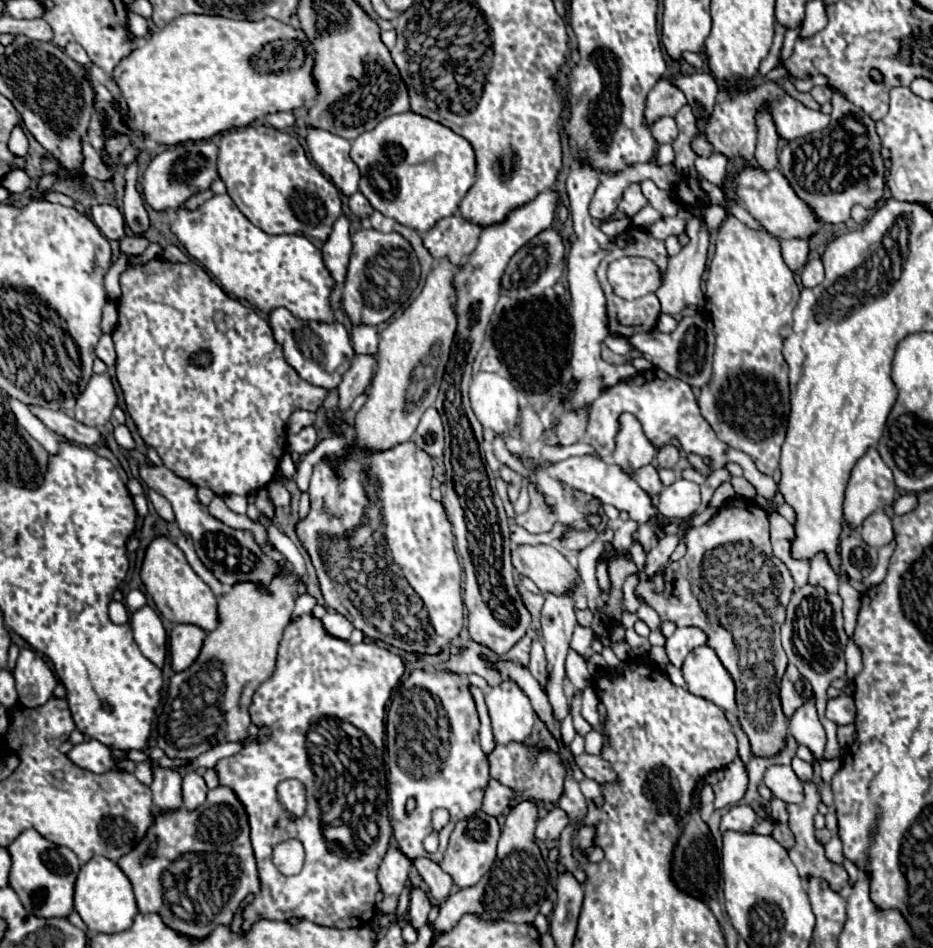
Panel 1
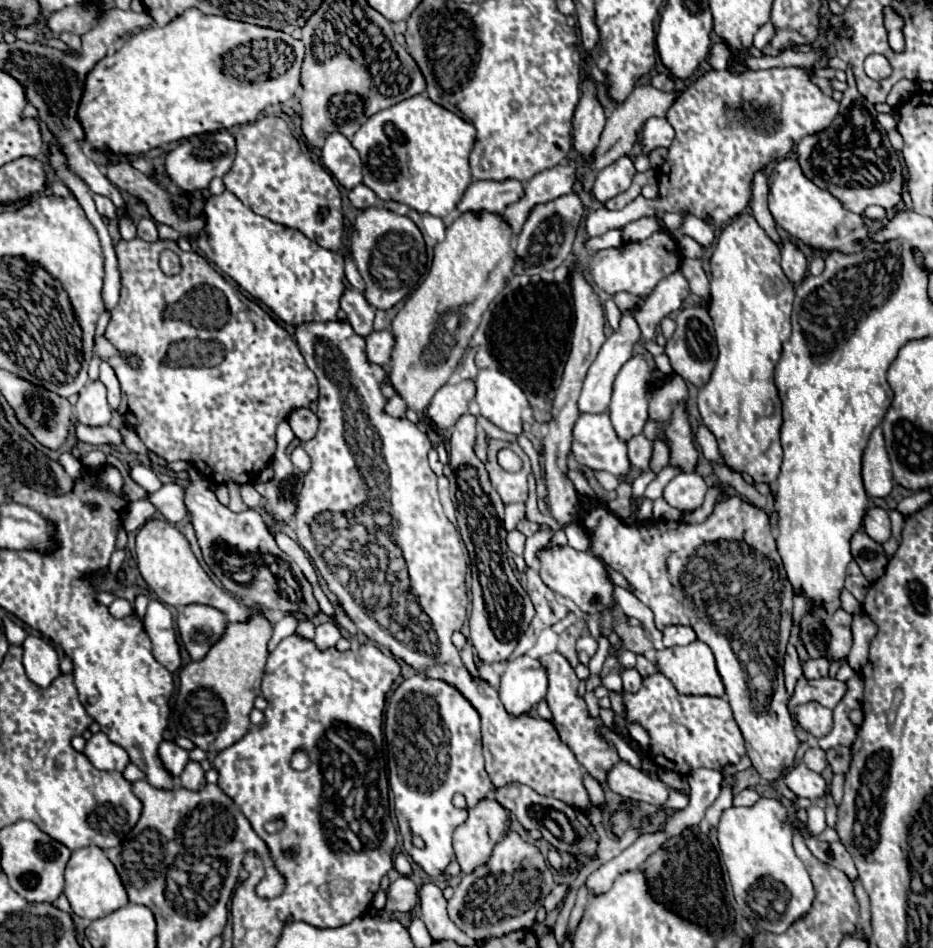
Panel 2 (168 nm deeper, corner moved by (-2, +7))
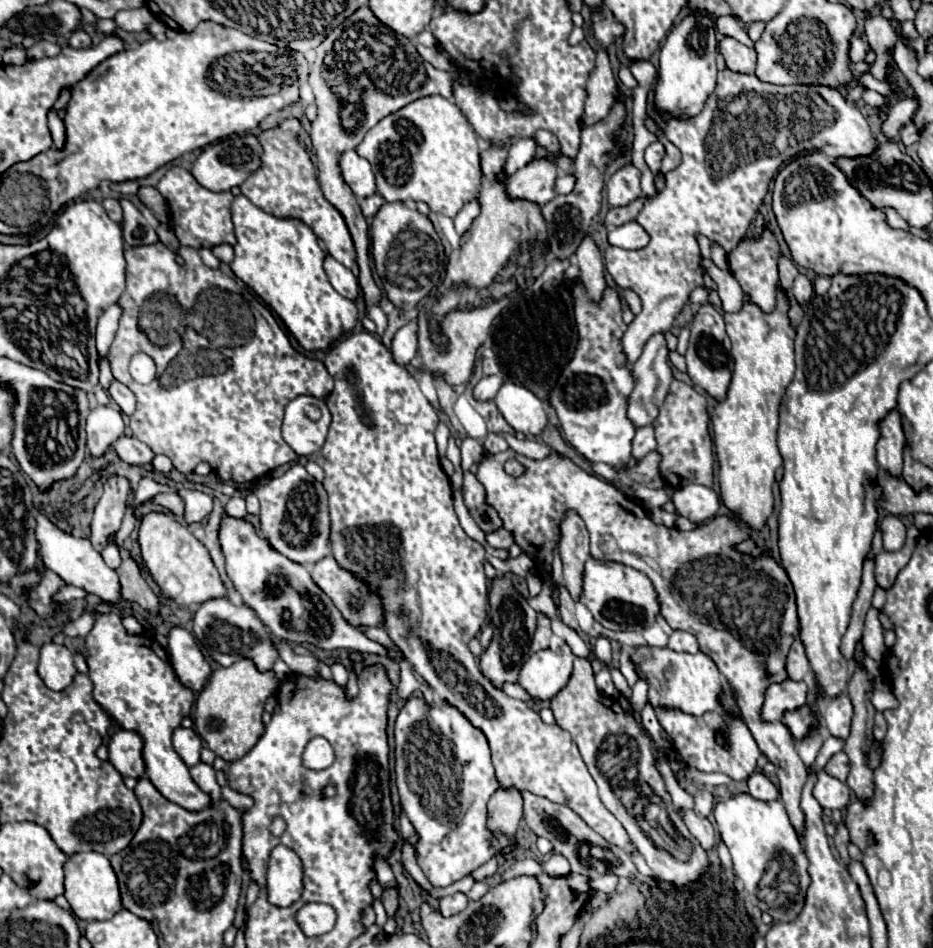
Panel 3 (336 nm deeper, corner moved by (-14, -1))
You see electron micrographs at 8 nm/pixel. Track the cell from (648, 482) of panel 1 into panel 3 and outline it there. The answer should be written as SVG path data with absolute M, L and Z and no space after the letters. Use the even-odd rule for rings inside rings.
M642 426L636 428L636 436L632 440L632 456L636 460L644 458L650 450L656 448L656 440L654 440L654 428L652 426Z

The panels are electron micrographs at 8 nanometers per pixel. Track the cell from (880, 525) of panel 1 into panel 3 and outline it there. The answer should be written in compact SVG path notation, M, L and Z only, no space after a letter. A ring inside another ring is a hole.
M886 516L880 522L880 530L882 530L882 540L884 540L884 550L894 552L902 548L906 540L906 526L900 522L900 518Z

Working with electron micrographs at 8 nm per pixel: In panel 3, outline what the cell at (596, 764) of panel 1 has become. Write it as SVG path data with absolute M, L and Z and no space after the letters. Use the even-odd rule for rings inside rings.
M684 810L680 814L682 814L684 824L698 838L698 842L704 846L704 850L712 850L716 846L716 842L718 842L718 832L712 828L710 820L698 816L694 810Z

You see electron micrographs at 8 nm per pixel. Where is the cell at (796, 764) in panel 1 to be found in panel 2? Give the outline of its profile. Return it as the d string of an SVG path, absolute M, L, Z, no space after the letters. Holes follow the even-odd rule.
M808 748L802 760L804 760L804 764L806 764L810 770L814 770L814 772L822 772L822 770L828 766L826 756L824 756L824 752L822 752L820 748Z

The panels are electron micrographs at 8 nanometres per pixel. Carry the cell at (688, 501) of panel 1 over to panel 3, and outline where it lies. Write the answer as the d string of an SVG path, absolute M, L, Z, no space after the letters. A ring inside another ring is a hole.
M686 484L678 488L672 494L672 502L676 512L694 524L704 524L706 520L714 518L720 508L718 494L712 488L700 484Z

